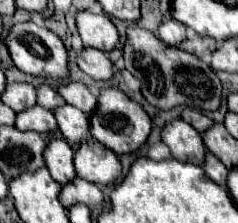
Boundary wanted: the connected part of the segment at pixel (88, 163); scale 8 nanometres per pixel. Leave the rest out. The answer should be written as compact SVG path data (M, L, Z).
M86 141L76 147L74 171L86 181L92 181L96 185L108 185L118 179L122 167L114 151L106 149L98 141Z

